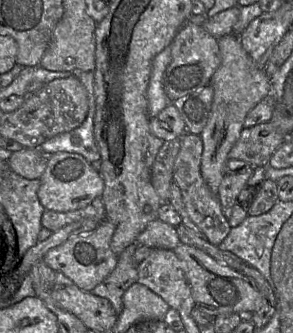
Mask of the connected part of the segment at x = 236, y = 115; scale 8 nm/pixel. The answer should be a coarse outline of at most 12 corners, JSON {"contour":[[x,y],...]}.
{"contour":[[239,36],[216,39],[221,64],[200,134],[201,175],[214,193],[246,115],[271,79]]}

